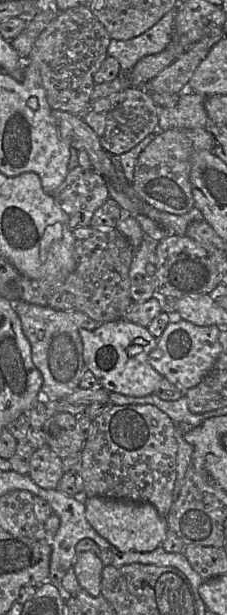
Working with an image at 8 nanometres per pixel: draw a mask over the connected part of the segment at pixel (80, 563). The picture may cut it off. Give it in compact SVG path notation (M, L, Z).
M92 551L76 554L72 565L80 586L92 596L101 595L103 568L102 560Z

